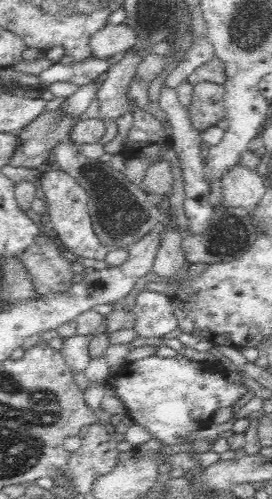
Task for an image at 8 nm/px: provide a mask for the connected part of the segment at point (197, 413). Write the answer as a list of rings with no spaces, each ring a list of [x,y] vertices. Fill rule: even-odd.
[[[184,356],[178,357],[146,357],[132,361],[128,368],[116,374],[111,382],[113,394],[123,403],[124,409],[130,412],[127,421],[142,425],[150,432],[150,437],[156,443],[176,445],[191,443],[190,436],[194,431],[204,428],[212,421],[212,415],[222,409],[230,407],[241,401],[248,388],[234,384],[227,380],[226,371],[220,366],[209,363],[191,361]]]

